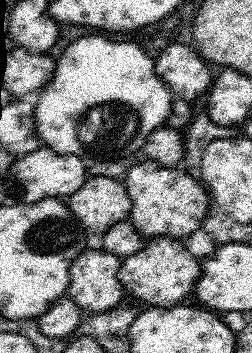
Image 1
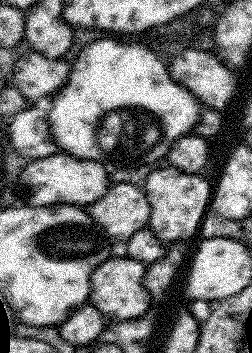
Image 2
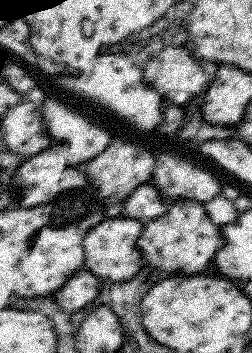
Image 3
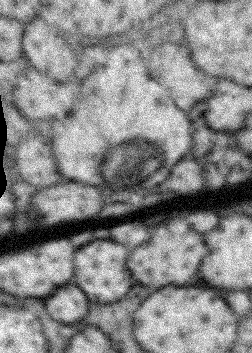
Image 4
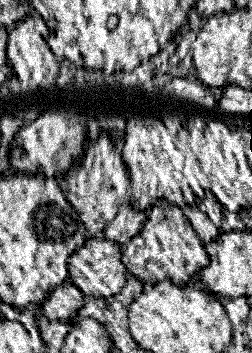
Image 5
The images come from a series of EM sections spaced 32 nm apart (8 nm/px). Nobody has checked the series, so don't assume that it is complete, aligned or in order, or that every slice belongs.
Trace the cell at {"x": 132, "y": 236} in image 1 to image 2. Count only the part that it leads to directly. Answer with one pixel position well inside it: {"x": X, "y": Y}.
{"x": 143, "y": 246}

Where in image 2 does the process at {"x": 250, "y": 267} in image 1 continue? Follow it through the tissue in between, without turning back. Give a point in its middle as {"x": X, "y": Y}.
{"x": 213, "y": 270}

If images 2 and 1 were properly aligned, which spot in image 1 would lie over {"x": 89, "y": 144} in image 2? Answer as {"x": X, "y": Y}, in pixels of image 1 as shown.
{"x": 71, "y": 138}

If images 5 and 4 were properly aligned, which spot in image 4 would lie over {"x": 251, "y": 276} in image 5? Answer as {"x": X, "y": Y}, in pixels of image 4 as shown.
{"x": 251, "y": 268}

